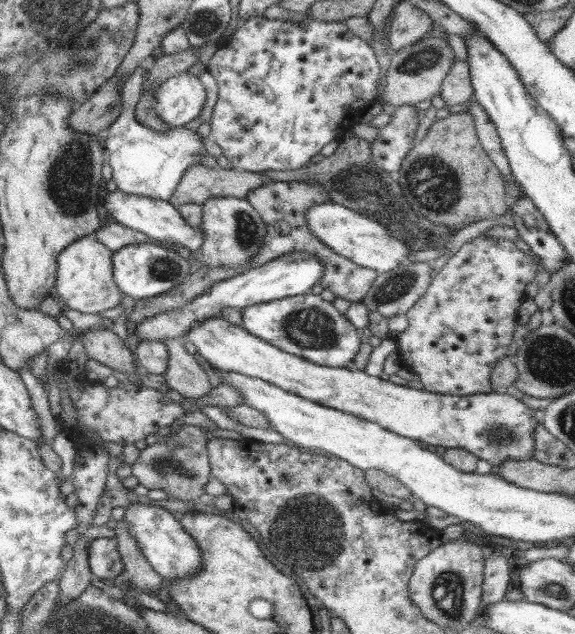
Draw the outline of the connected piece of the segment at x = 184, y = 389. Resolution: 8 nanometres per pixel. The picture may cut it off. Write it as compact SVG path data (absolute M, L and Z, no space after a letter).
M186 336L164 340L168 349L168 368L162 376L164 389L176 390L185 398L202 398L213 387L201 361L186 351L184 343L187 340Z

